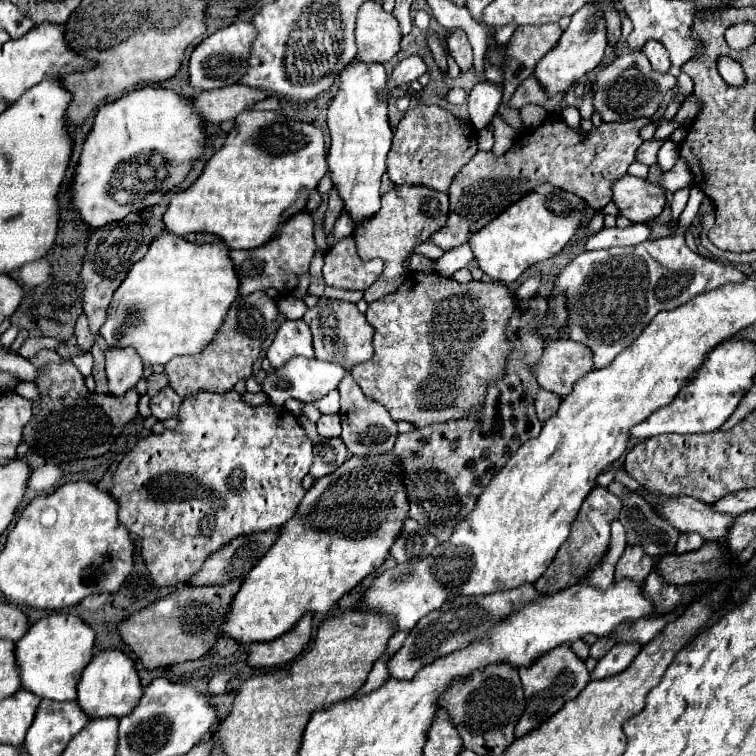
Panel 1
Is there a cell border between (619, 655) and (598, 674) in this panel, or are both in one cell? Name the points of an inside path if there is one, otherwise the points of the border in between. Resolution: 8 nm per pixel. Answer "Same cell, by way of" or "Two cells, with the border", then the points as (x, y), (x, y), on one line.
Same cell, by way of (616, 666), (603, 666)

